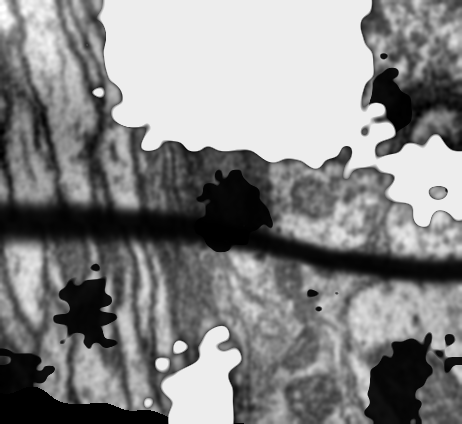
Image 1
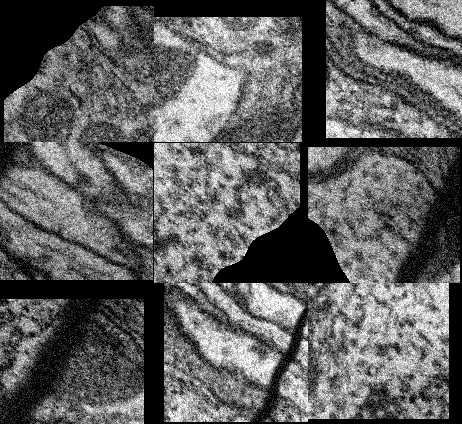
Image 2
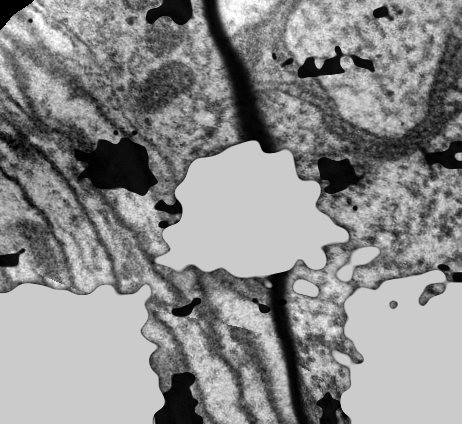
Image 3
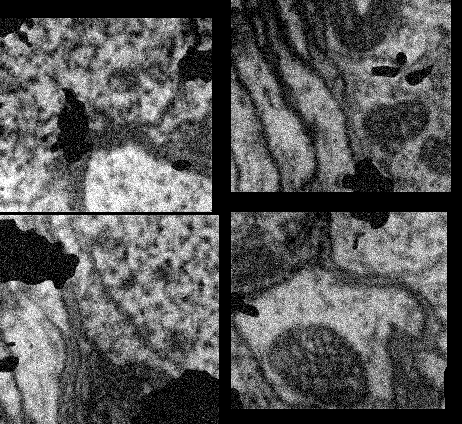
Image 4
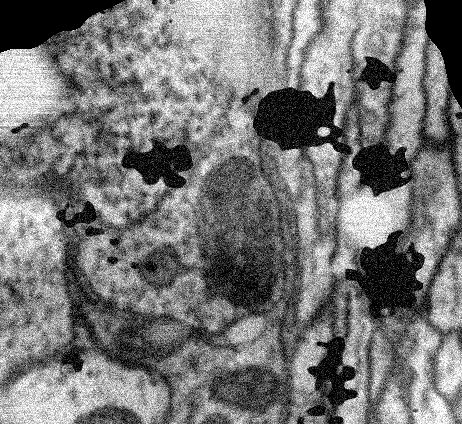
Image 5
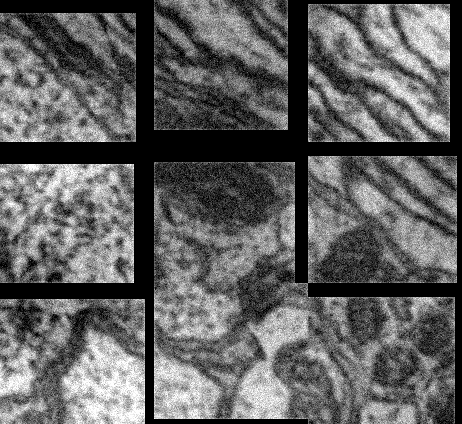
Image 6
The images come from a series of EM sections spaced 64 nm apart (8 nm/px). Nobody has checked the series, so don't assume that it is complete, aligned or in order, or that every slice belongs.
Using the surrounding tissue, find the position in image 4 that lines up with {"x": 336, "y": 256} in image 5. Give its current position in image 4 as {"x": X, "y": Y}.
{"x": 255, "y": 53}

